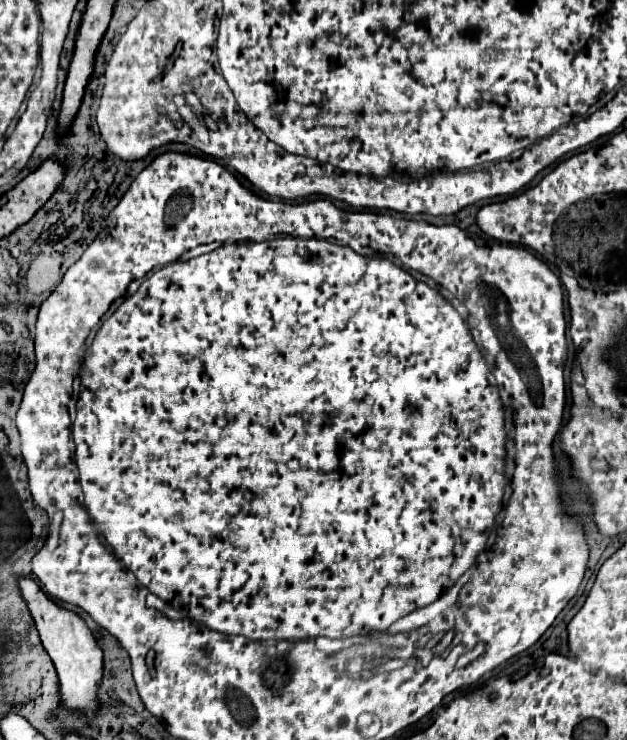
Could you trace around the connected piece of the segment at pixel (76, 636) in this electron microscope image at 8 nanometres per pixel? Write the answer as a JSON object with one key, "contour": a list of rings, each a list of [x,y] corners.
{"contour":[[[25,575],[17,577],[19,591],[27,603],[27,609],[31,611],[31,617],[35,621],[35,627],[41,635],[43,647],[49,653],[51,661],[57,667],[59,679],[61,679],[61,705],[67,709],[77,709],[83,715],[93,715],[97,707],[97,687],[103,677],[103,651],[93,639],[87,623],[73,611],[67,611],[53,603],[41,587]]]}

